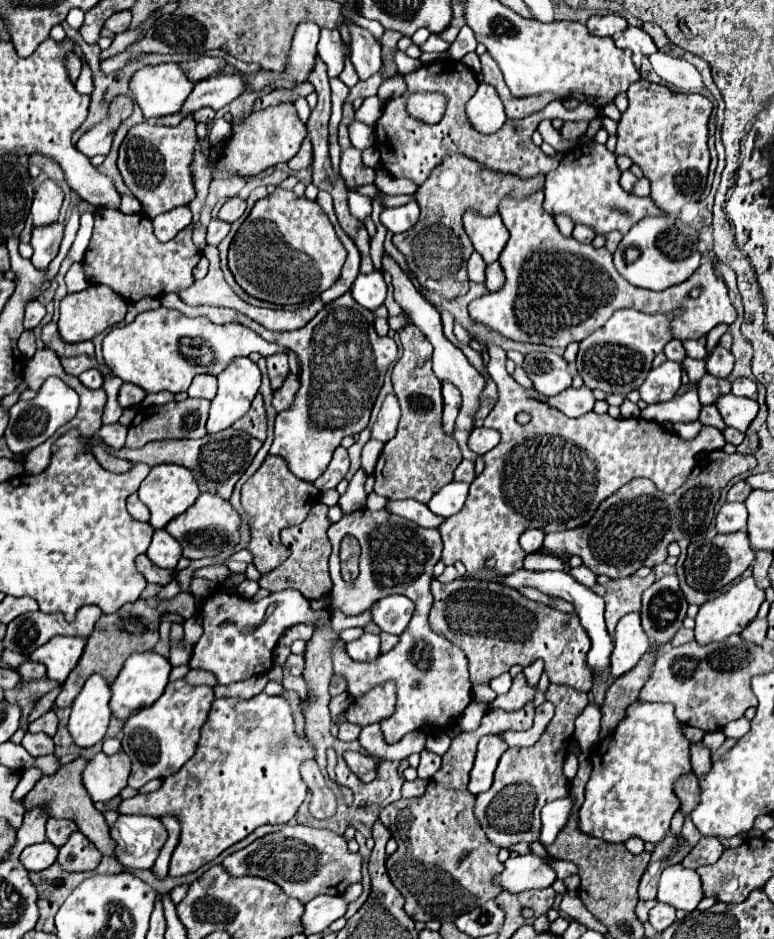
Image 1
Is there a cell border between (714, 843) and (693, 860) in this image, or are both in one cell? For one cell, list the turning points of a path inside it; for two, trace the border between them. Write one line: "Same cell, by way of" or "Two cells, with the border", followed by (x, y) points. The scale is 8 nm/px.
Same cell, by way of (702, 851)

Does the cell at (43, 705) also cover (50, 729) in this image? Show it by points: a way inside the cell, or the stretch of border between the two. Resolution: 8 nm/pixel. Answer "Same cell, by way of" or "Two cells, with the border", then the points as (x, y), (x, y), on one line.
Two cells, with the border (31, 723), (34, 722), (34, 720), (40, 718), (40, 716), (46, 714), (48, 710), (53, 710)

